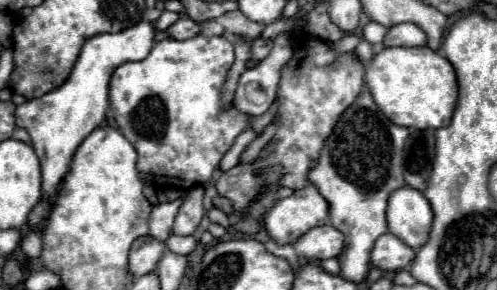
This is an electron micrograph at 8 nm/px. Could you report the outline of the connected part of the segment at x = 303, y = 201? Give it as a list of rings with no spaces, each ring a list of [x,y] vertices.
[[[308,184],[294,194],[278,200],[266,214],[264,228],[278,244],[288,244],[302,236],[302,232],[328,222],[330,218],[326,198],[314,184]]]

